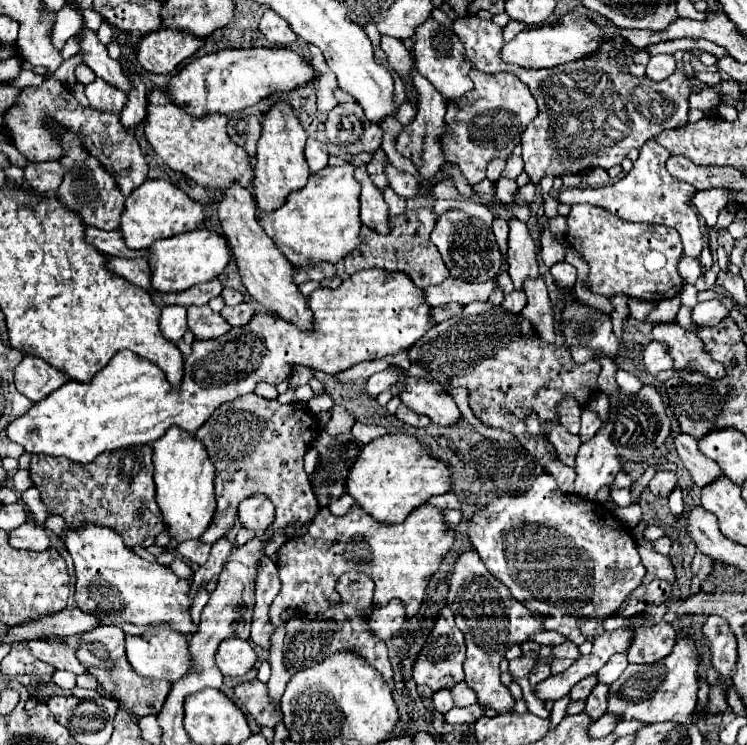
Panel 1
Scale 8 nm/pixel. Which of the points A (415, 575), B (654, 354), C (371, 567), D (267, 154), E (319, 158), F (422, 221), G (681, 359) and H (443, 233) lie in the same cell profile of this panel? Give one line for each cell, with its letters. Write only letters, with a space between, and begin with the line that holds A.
A C
B
D
E
F
G
H

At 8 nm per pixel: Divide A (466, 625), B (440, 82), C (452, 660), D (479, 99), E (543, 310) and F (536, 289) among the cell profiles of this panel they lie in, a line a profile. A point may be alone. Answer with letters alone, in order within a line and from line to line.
A
B
C
D
E F

